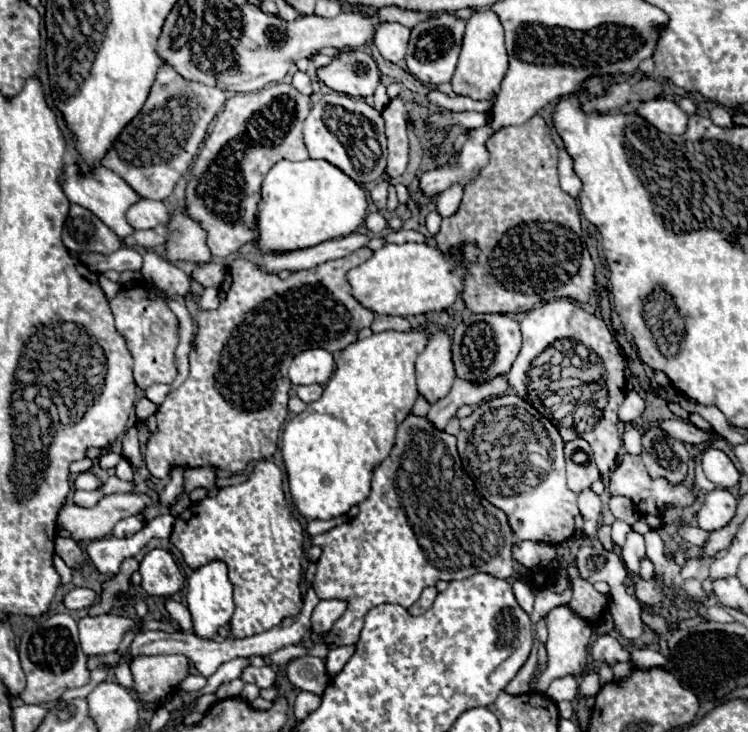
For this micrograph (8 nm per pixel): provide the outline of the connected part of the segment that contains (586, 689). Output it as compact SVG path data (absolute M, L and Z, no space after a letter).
M584 675L580 679L580 695L582 697L590 697L590 695L596 695L600 689L598 685L598 675Z

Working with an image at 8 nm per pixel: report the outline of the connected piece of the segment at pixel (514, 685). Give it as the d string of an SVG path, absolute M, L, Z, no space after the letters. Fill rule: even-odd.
M536 639L528 661L526 661L524 667L518 671L518 675L508 683L508 687L504 689L508 695L524 695L524 693L530 691L530 683L532 683L532 677L534 677L534 671L536 671L536 659L538 659L536 651L538 651L538 645L540 645L540 641Z

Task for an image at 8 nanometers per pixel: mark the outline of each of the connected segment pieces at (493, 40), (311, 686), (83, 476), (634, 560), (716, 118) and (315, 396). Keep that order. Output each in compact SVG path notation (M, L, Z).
M478 11L466 23L462 51L456 73L452 77L452 89L456 95L464 95L476 101L492 101L500 89L500 81L508 69L508 55L504 49L504 29L492 11Z
M312 655L292 659L286 665L286 675L294 687L298 687L302 691L310 691L314 695L322 695L330 683L324 661L320 657L312 657Z
M80 473L80 475L76 477L76 481L74 481L74 487L76 487L76 489L86 489L86 491L98 489L100 485L102 485L102 481L100 481L94 473Z
M630 531L628 539L626 539L626 545L622 547L622 561L628 569L628 573L632 573L632 579L640 579L640 561L644 557L644 537Z
M712 107L710 109L710 119L718 125L718 127L732 127L732 111L728 111L726 107Z
M302 385L302 387L296 389L296 395L304 403L312 403L312 401L318 401L322 397L322 391L324 391L322 385Z

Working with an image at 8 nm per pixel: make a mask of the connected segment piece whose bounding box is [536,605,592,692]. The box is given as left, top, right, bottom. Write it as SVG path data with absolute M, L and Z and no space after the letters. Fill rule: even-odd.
M566 605L556 607L546 615L548 625L548 667L536 681L536 690L543 692L543 679L562 679L562 677L580 677L588 669L588 643L592 639L592 625L588 621L580 621Z

